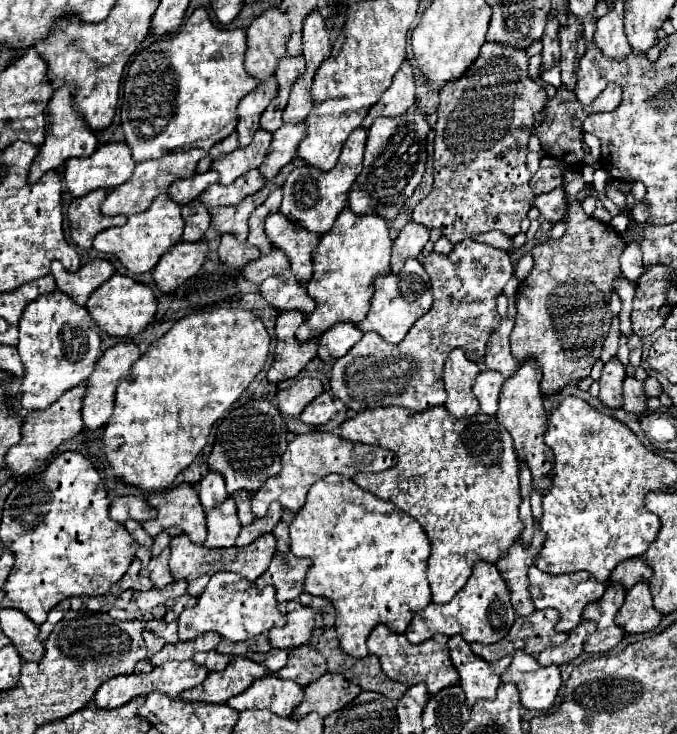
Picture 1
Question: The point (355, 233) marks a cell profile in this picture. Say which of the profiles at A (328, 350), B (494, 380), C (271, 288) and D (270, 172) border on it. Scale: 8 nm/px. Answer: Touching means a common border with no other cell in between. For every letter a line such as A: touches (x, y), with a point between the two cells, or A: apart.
A: touches (337, 323)
B: apart
C: touches (311, 298)
D: apart

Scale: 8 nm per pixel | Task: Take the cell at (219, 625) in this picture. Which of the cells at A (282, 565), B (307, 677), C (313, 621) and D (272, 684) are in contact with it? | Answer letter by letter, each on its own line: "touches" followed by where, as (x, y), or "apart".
A: touches (267, 585)
B: apart
C: touches (279, 626)
D: apart

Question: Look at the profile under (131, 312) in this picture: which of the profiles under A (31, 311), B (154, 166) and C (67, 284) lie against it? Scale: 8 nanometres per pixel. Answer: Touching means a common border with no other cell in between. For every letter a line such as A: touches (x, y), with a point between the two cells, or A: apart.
A: touches (93, 321)
B: apart
C: touches (98, 287)

